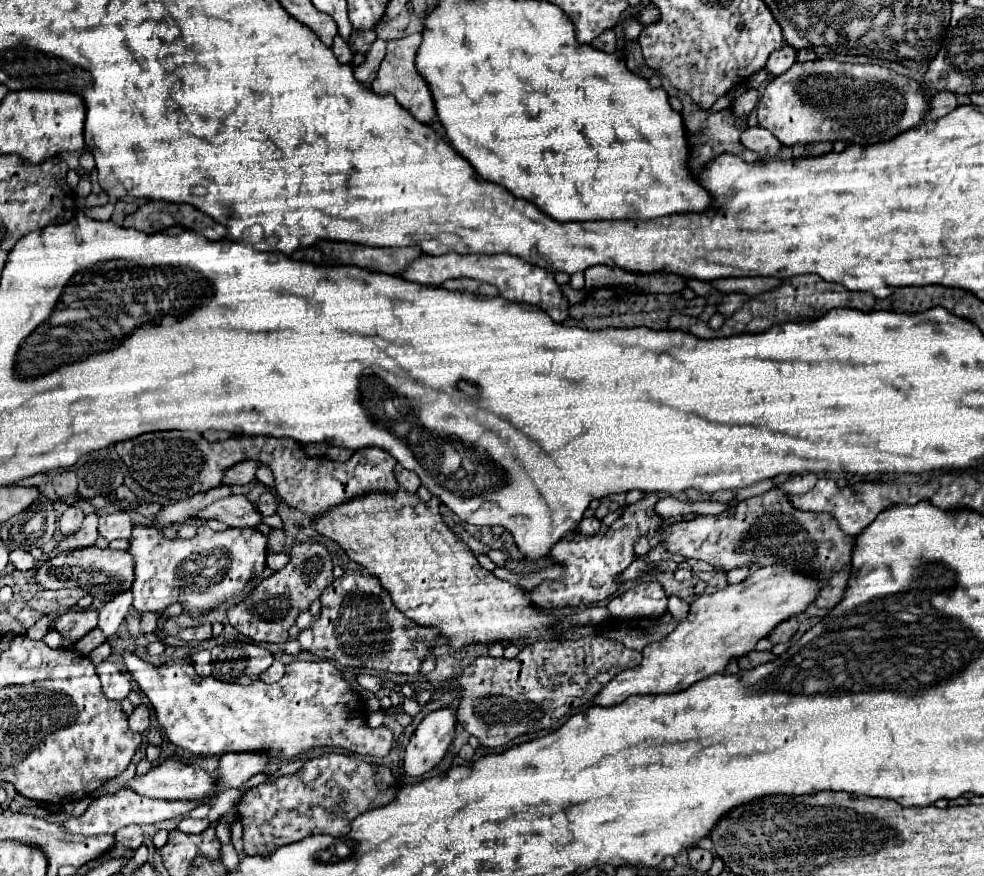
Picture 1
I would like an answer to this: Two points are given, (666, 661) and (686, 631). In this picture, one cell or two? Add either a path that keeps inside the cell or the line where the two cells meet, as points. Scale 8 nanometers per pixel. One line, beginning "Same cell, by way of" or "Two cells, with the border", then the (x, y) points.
Same cell, by way of (679, 638)

